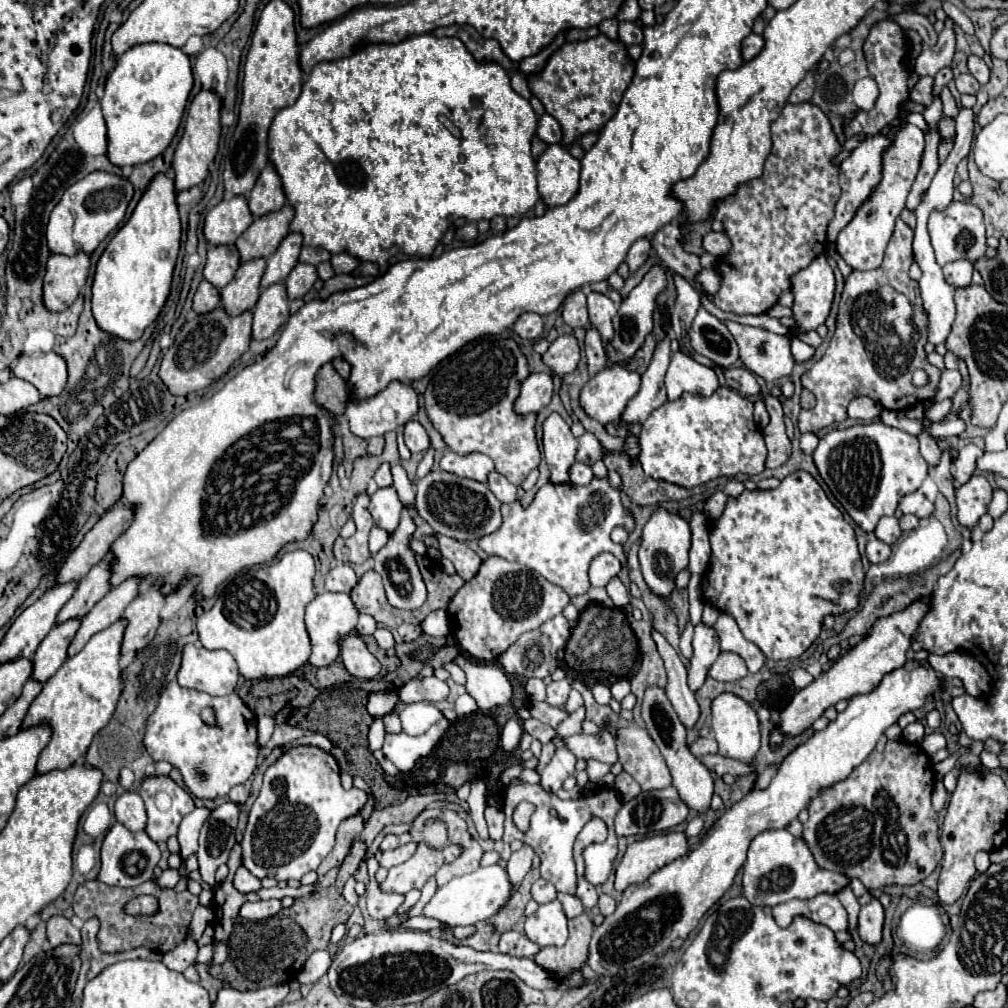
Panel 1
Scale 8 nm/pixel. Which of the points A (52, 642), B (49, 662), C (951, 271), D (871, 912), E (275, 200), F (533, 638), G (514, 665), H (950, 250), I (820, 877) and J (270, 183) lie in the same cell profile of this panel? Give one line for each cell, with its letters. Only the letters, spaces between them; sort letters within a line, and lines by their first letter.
A B
C
D
E J
F G
H
I

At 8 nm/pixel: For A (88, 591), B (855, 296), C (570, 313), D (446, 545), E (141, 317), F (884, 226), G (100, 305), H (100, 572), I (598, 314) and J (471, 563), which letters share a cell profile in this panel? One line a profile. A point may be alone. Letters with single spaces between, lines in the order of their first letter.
A H
B
C
D J
E G
F
I

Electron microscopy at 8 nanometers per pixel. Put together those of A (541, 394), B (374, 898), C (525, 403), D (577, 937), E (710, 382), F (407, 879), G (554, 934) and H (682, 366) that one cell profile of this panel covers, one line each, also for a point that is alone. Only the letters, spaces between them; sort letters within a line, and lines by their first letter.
A C
B
D
E H
F
G

